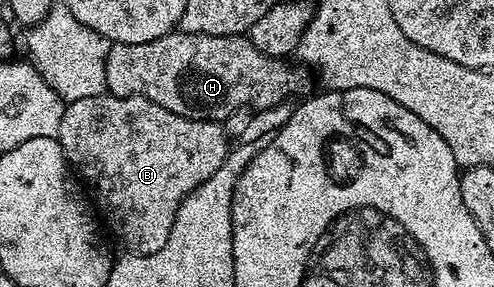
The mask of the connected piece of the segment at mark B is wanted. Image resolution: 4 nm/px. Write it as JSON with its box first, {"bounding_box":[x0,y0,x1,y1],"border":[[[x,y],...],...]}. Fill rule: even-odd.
{"bounding_box":[55,93,231,255],"border":[[[106,93],[68,104],[55,138],[70,168],[80,176],[91,195],[93,190],[92,198],[95,203],[97,198],[96,206],[99,211],[101,206],[100,214],[103,219],[105,214],[110,229],[121,238],[125,249],[138,255],[150,255],[167,245],[181,202],[225,163],[231,150],[231,141],[223,133],[220,122],[188,119],[142,95],[119,97]]]}

